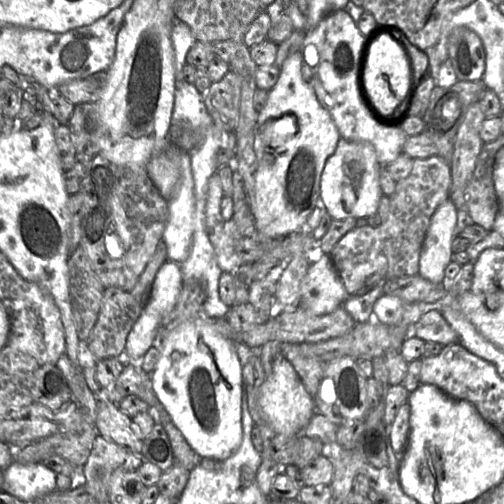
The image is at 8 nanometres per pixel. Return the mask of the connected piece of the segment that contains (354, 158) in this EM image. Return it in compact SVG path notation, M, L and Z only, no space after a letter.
M340 139L335 152L325 163L320 181L320 201L333 219L366 219L377 212L382 196L380 165L370 143Z

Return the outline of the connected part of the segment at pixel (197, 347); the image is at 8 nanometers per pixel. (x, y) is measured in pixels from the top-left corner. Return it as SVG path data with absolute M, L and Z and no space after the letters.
M202 313L173 328L161 342L160 357L151 372L151 382L161 406L201 458L224 460L239 448L243 437L242 365L234 343L234 331L225 318L210 318Z

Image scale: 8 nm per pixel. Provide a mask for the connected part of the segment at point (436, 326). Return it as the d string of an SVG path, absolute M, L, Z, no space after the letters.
M437 310L424 313L411 327L411 333L424 342L435 342L442 346L459 342L458 334Z

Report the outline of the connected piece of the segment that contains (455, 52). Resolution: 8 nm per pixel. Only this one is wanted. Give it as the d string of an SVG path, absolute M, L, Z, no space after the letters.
M456 27L448 39L448 60L457 79L472 81L483 79L486 55L479 36L467 27Z

